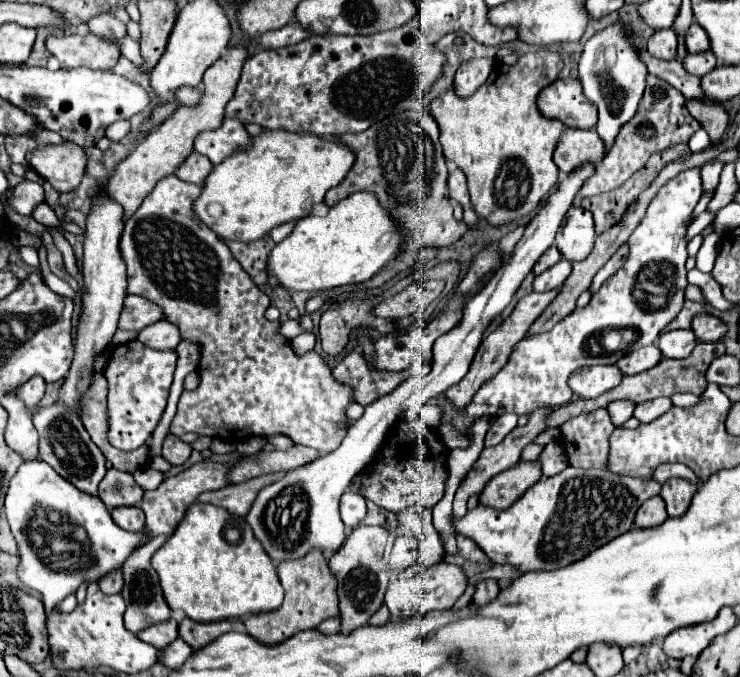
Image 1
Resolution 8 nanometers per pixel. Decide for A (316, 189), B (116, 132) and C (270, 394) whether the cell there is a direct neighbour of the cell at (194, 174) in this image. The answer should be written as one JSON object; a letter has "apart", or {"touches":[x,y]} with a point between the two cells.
{"A":{"touches":[207,175]},"B":"apart","C":{"touches":[187,181]}}

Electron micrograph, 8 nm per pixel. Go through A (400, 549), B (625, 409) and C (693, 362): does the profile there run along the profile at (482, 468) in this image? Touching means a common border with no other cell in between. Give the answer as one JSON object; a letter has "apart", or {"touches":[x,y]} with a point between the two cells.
{"A":"apart","B":"apart","C":{"touches":[545,418]}}

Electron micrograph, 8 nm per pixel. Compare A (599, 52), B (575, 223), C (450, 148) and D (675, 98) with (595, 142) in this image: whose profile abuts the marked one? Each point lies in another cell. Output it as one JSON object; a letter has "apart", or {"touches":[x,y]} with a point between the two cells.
{"A":{"touches":[601,138]},"B":"apart","C":{"touches":[554,150]},"D":{"touches":[603,157]}}

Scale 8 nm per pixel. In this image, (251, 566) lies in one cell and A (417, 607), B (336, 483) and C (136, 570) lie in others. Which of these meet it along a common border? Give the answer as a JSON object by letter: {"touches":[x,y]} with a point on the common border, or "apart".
{"A":"apart","B":{"touches":[259,541]},"C":{"touches":[158,576]}}

